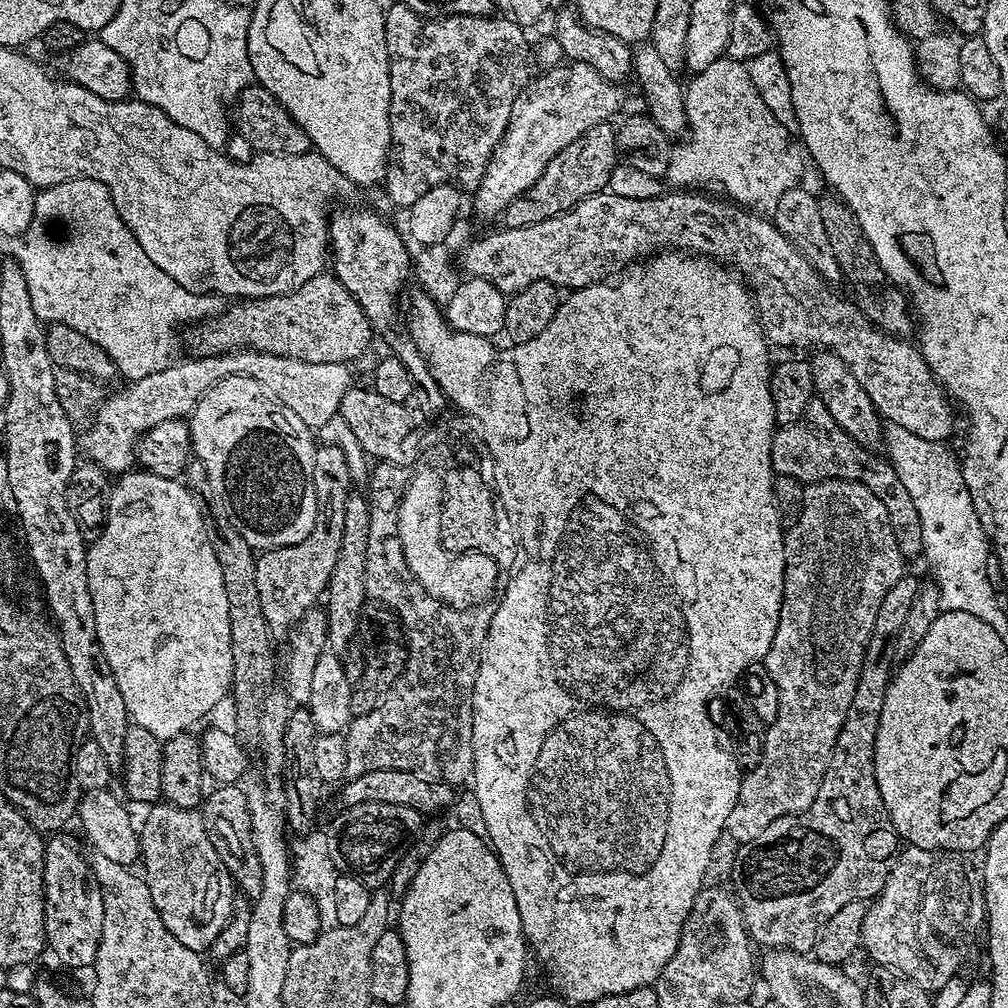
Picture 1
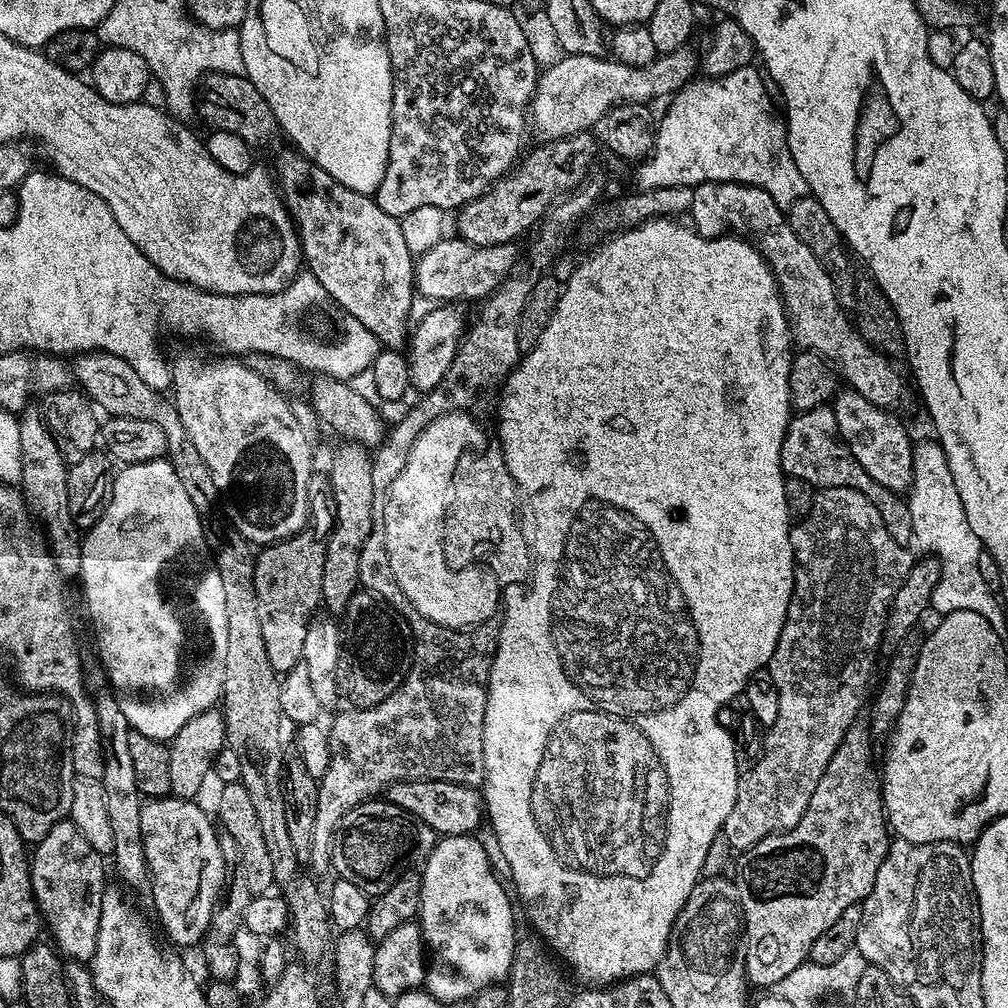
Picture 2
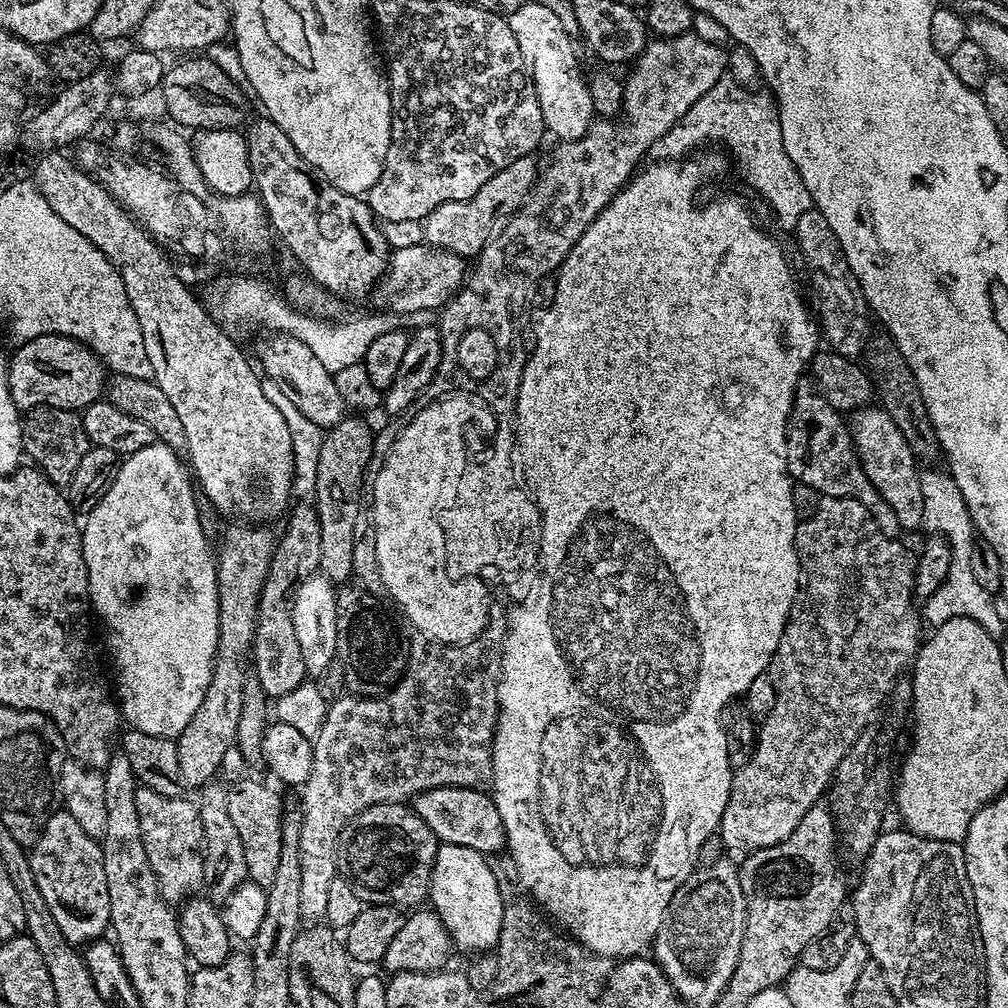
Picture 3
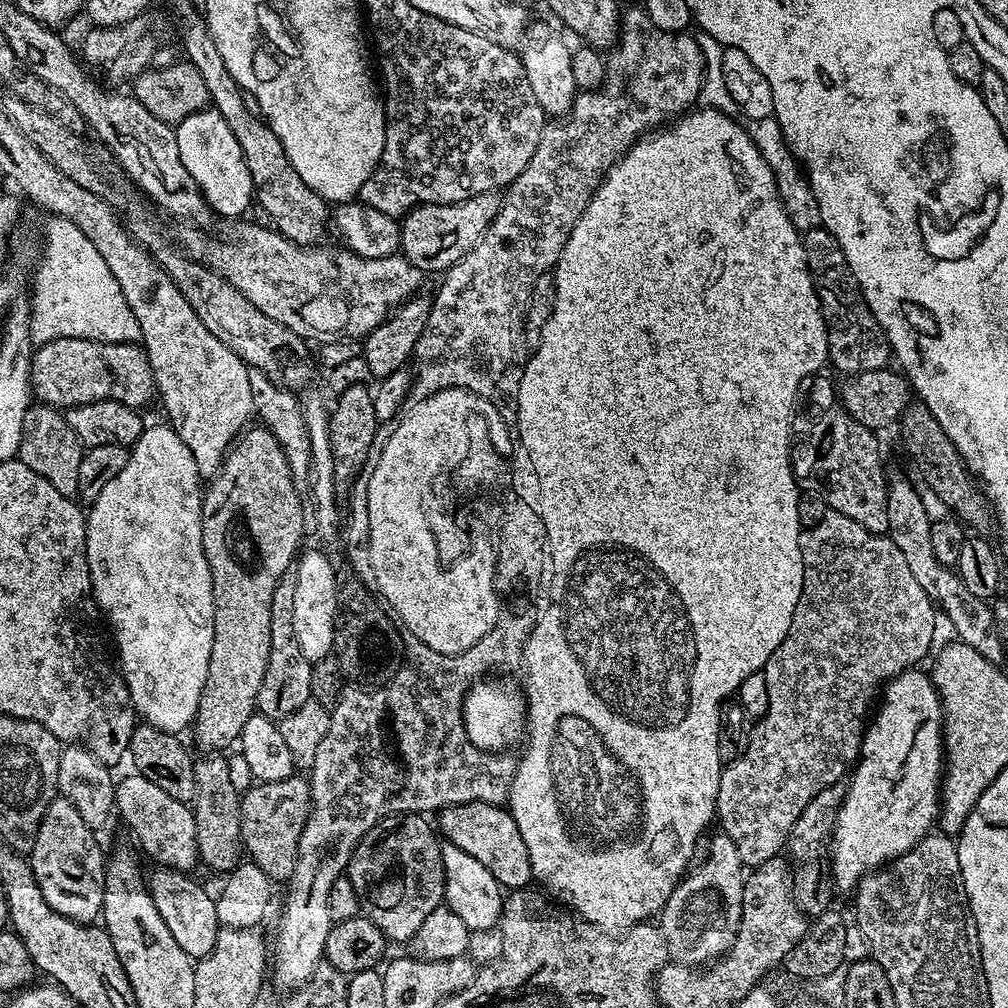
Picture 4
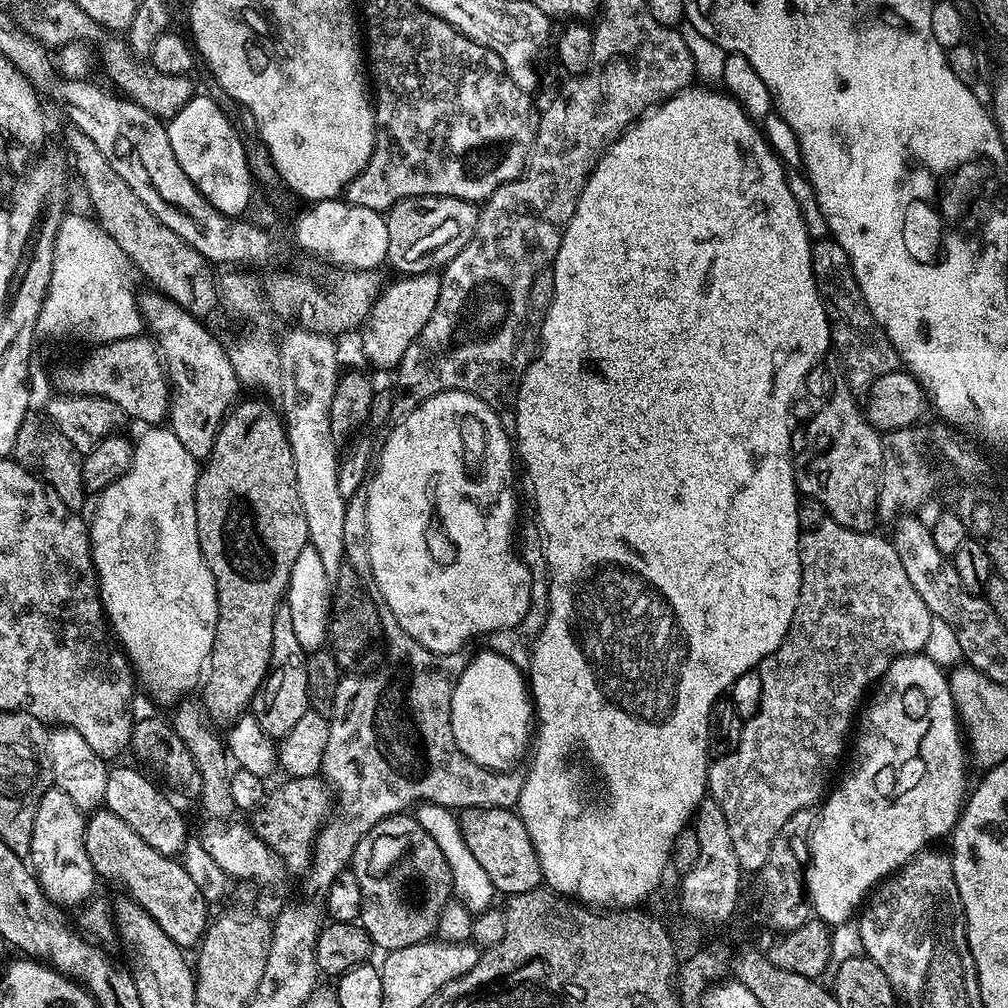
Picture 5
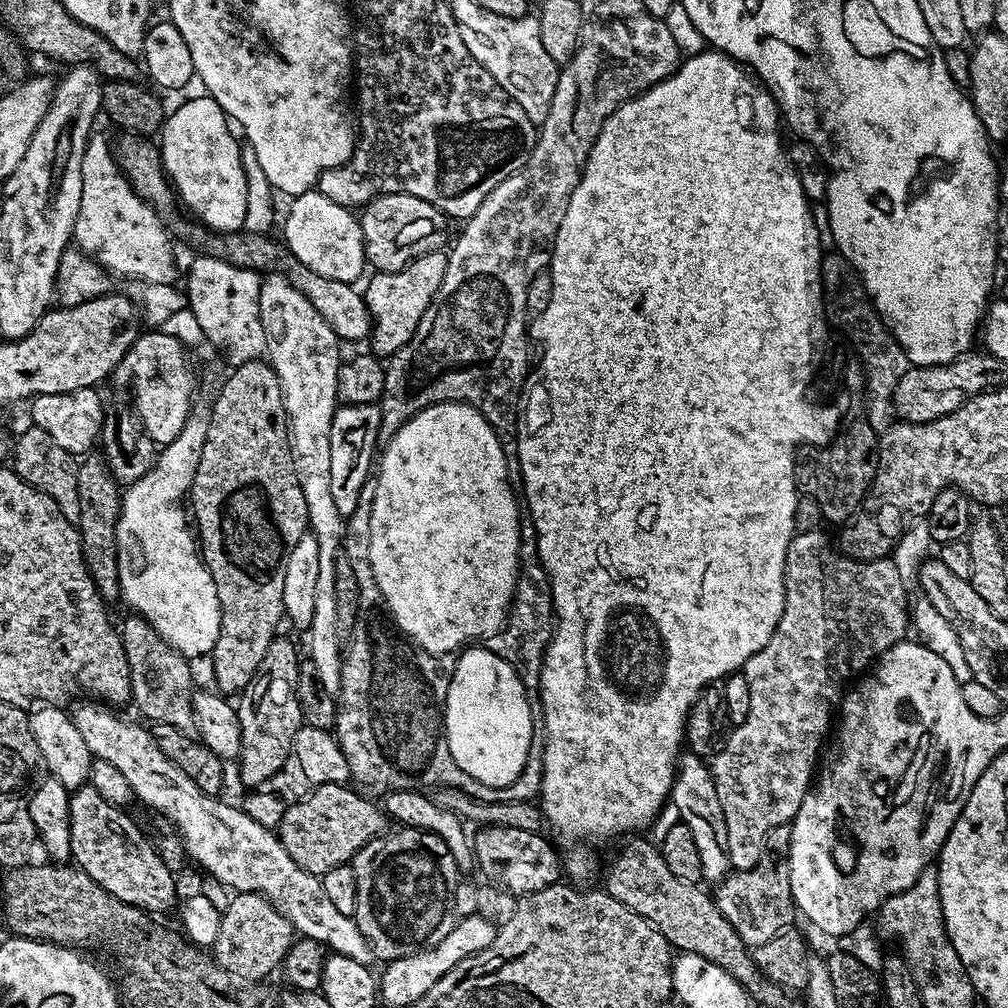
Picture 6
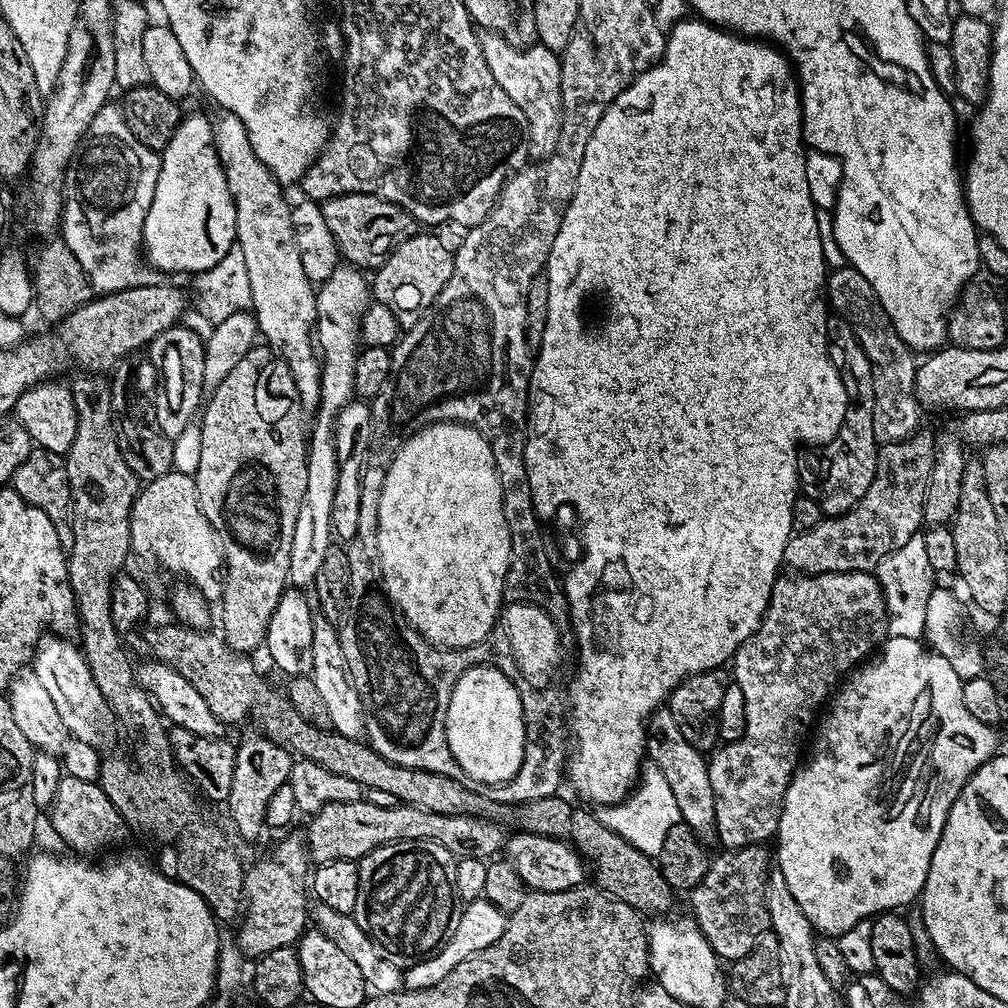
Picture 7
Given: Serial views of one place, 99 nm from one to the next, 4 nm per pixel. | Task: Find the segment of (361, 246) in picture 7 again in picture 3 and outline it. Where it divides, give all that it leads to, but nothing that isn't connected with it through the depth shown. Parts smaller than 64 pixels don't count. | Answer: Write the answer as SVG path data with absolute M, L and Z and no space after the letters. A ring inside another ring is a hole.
M532 154L518 158L510 162L510 166L494 174L494 178L490 178L490 182L486 182L482 190L478 190L478 194L474 194L470 199L446 202L435 208L422 221L423 239L431 247L441 248L443 252L454 252L465 258L479 256L480 251L488 245L488 241L495 238L508 225L508 219L524 205L524 199L528 197L532 185L536 183L538 175L536 158Z

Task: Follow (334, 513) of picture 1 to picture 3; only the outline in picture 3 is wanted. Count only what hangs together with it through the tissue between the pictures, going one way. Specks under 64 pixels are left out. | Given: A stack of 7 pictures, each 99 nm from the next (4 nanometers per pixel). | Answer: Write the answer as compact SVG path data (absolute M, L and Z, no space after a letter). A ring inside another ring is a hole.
M308 502L297 503L291 509L287 520L288 529L285 530L284 536L282 532L276 541L276 553L272 556L266 582L260 591L256 642L252 646L250 656L251 667L252 664L256 667L255 681L269 698L290 694L290 690L305 683L308 676L306 662L302 658L302 646L298 646L298 637L294 635L292 600L296 597L296 591L302 586L302 582L317 575L322 558L322 530L315 507Z

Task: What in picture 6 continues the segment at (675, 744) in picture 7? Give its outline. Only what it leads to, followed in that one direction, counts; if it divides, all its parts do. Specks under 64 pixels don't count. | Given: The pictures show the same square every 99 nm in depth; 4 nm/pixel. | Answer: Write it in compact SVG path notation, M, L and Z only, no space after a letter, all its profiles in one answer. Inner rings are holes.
M685 751L676 762L676 777L672 780L670 802L678 808L679 823L685 824L693 832L694 843L698 846L701 874L705 881L719 882L728 875L732 863L728 857L728 835L726 834L726 814L722 814L722 802L718 802L718 786L714 786L712 769L706 763L705 757L695 756L693 752Z

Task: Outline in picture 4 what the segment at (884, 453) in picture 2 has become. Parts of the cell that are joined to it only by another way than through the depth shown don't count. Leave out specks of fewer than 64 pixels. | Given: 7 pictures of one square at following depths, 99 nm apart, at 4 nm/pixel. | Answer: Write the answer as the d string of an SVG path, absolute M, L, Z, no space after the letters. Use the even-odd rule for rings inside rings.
M908 480L887 481L888 505L886 506L886 518L888 519L887 536L902 550L902 558L906 558L906 566L910 566L910 574L914 574L918 586L931 598L933 605L952 623L956 631L955 639L959 643L970 646L982 654L991 664L997 666L1005 662L1006 650L996 633L996 623L992 617L989 601L975 597L970 594L960 577L951 568L944 568L934 558L934 549L930 547L930 530L932 520L926 516L923 506L923 495L921 489L911 484Z

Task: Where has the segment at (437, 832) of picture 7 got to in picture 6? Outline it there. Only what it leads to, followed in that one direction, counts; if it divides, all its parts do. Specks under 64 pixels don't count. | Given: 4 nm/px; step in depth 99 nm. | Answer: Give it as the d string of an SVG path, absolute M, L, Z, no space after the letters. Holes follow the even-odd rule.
M323 784L307 796L287 805L278 827L278 835L286 854L290 854L290 858L294 858L302 870L323 878L330 870L334 870L334 866L352 861L362 846L385 831L386 816L381 805L371 804L359 794L364 795L352 786Z

